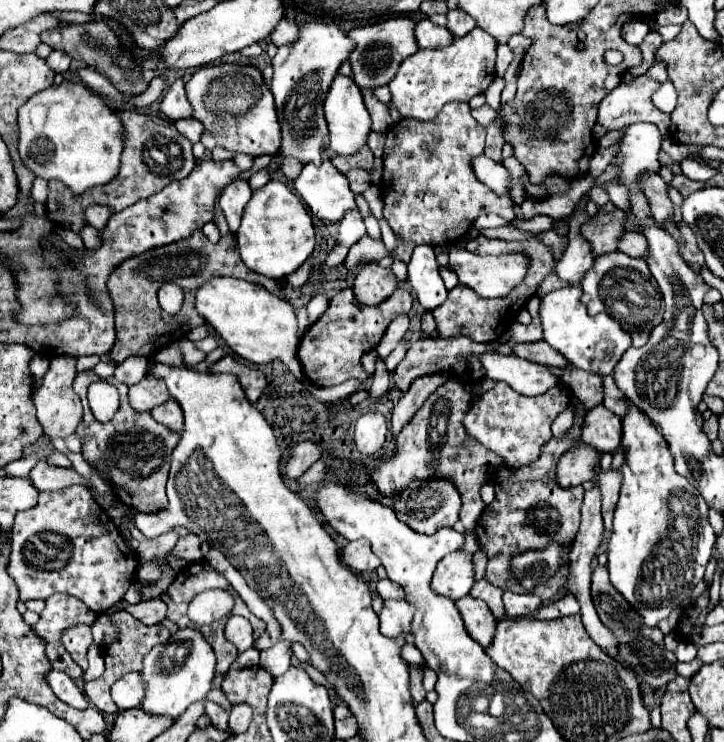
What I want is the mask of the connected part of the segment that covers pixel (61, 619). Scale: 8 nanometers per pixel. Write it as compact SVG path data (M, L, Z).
M55 593L55 595L51 595L51 597L45 599L45 609L39 613L39 621L33 627L33 631L41 639L45 639L45 655L47 655L47 659L49 659L49 663L51 663L53 669L67 673L71 679L79 679L83 675L83 669L71 659L71 655L67 653L67 649L63 647L61 633L65 629L73 627L73 625L93 625L95 619L97 619L97 613L93 609L89 609L87 605L83 605L83 601L79 601L77 597L71 597L67 593Z

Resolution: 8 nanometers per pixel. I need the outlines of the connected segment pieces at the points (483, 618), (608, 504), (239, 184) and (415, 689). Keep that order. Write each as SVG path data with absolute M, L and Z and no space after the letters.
M471 595L461 597L455 601L463 621L465 621L465 629L467 633L481 645L491 645L491 637L495 635L495 617L491 613L491 609L487 609L487 605L481 599L475 599Z
M603 471L597 475L597 483L601 489L601 497L603 497L603 521L605 521L607 531L611 529L613 509L615 509L617 499L619 499L621 479L623 479L623 475L619 471Z
M237 179L231 185L227 185L227 189L223 189L221 199L219 199L219 207L229 223L231 233L237 233L243 209L245 209L249 199L251 199L251 187L243 179Z
M412 665L413 667L413 677L411 677L411 697L413 697L413 705L419 705L423 699L425 699L425 689L423 689L422 679L423 679L423 667Z

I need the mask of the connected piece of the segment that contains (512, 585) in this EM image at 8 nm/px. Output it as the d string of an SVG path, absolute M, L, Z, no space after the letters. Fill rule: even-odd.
M573 423L571 429L563 437L553 437L547 445L543 445L541 455L535 463L527 467L513 469L513 473L495 483L495 499L487 505L477 521L475 535L483 549L489 555L485 579L501 589L523 591L519 583L513 581L509 571L509 561L513 555L519 555L527 549L543 549L551 539L561 543L571 543L577 535L581 521L581 505L583 505L583 487L563 489L555 483L555 467L559 457L581 437L581 423Z

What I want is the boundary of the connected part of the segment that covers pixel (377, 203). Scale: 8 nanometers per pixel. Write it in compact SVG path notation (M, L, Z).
M371 186L363 192L372 214L377 220L383 217L383 199L380 188L378 186Z

